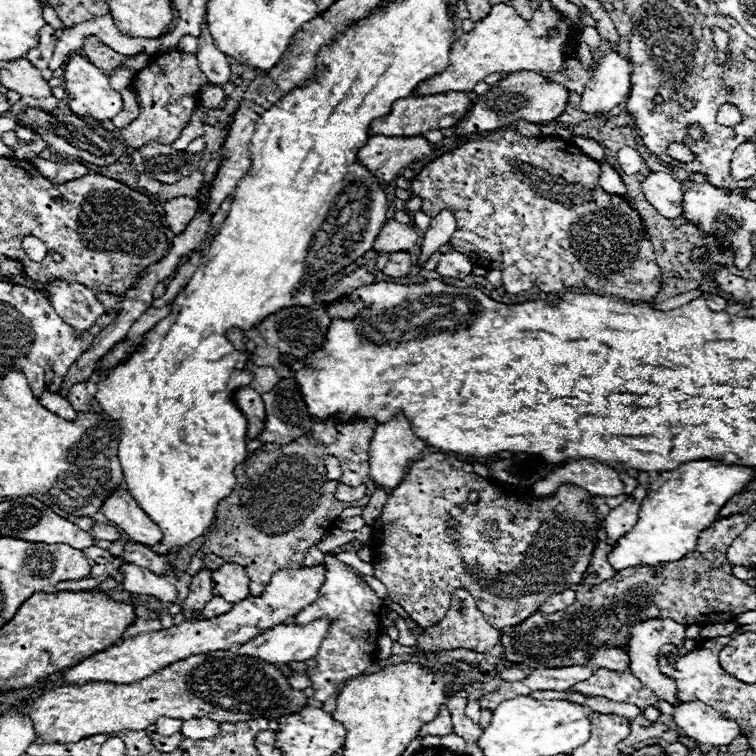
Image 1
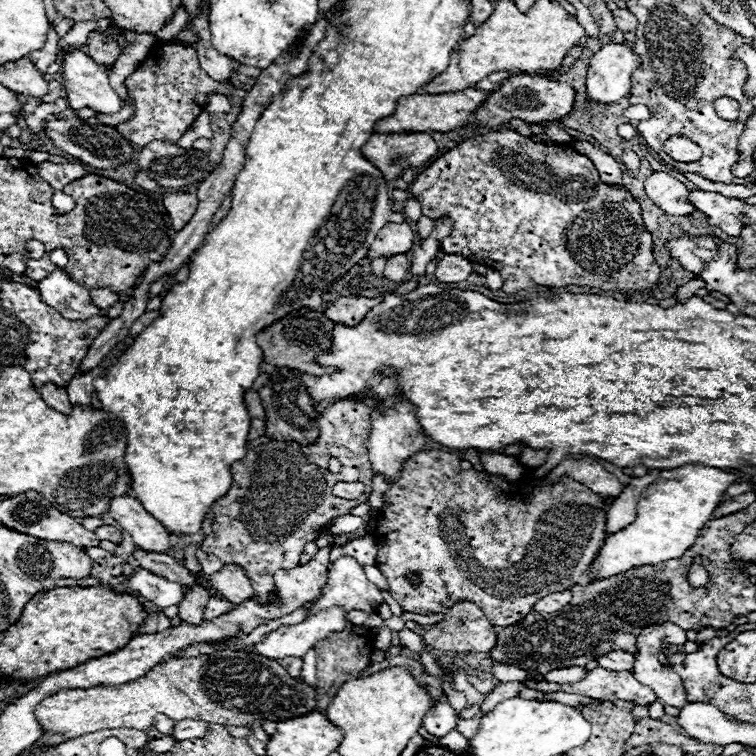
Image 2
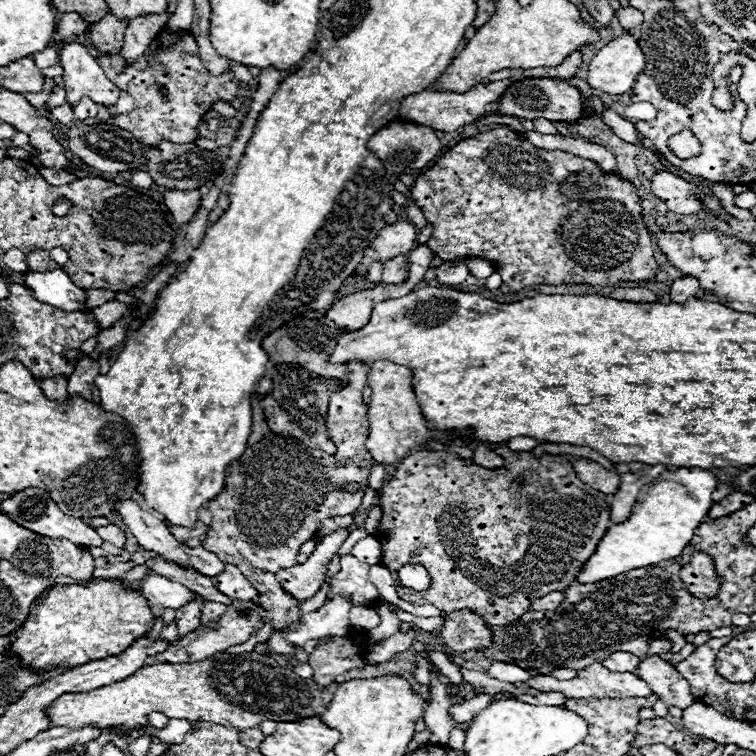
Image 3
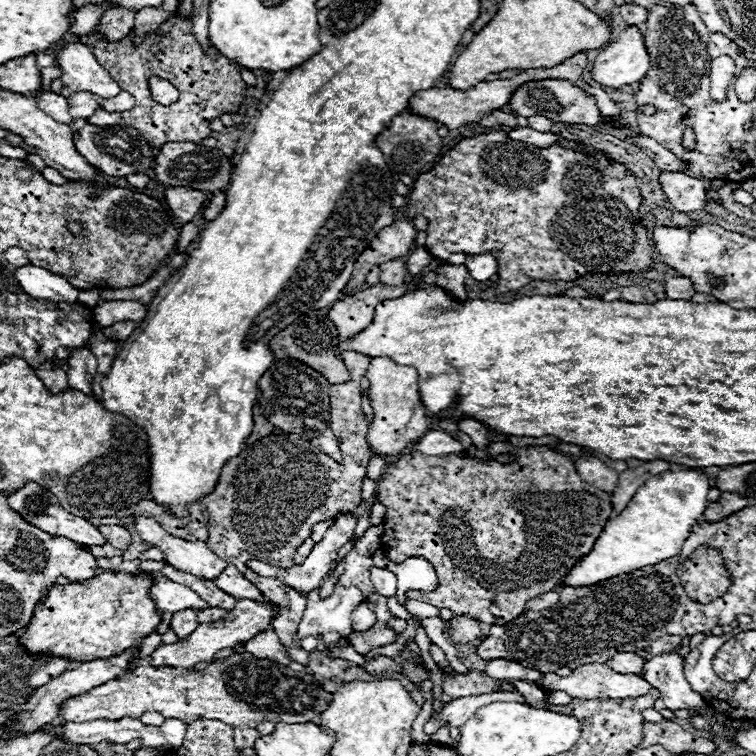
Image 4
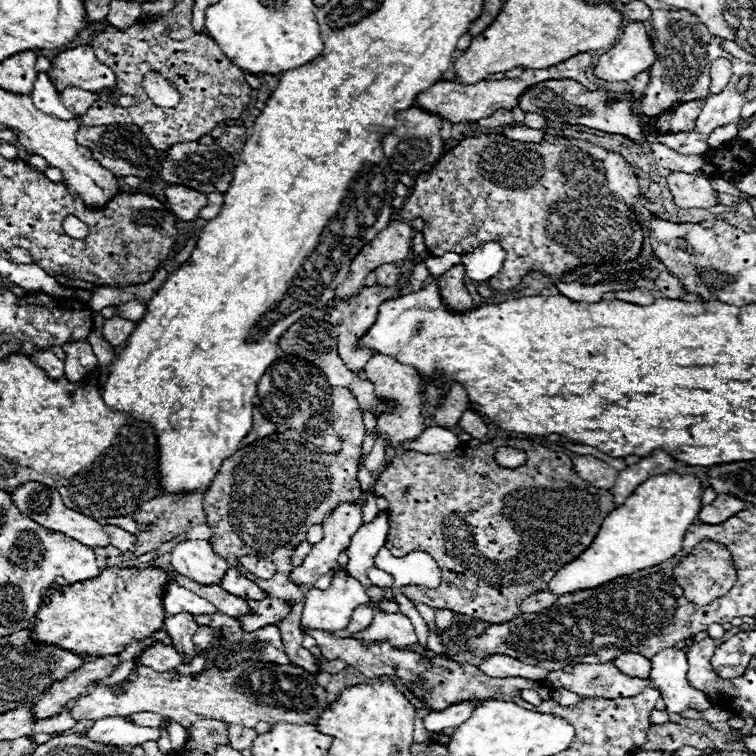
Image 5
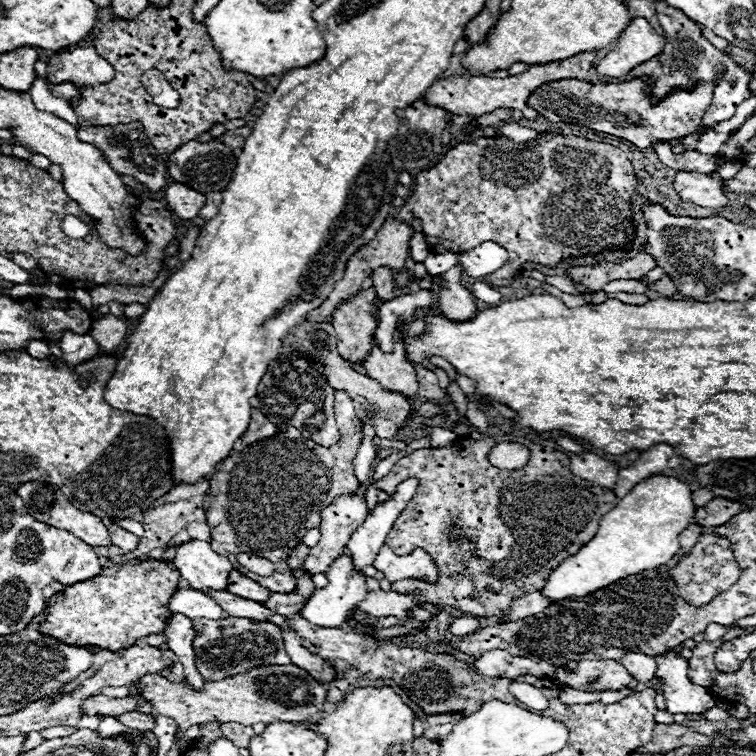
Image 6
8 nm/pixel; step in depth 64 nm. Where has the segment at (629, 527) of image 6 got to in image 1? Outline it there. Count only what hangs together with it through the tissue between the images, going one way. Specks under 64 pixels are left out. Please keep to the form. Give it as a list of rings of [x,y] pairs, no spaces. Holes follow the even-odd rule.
[[[708,460],[686,462],[672,472],[660,472],[658,480],[650,484],[646,498],[642,500],[638,522],[632,532],[624,534],[612,544],[608,562],[614,570],[630,566],[660,562],[674,562],[684,558],[696,548],[696,540],[702,530],[718,520],[718,510],[738,494],[748,482],[752,482],[754,470],[746,466],[726,466]]]

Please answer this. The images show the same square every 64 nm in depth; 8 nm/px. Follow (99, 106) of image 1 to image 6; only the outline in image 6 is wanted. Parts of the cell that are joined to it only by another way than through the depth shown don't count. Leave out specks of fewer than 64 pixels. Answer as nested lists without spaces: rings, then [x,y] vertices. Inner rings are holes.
[[[70,48],[54,54],[48,60],[50,82],[72,82],[76,86],[106,84],[114,78],[114,68],[108,60],[100,58],[96,48]]]

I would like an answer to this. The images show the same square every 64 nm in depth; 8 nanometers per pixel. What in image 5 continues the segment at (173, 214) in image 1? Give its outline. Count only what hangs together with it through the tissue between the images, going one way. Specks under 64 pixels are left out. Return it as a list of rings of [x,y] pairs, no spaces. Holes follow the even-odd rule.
[[[168,186],[166,190],[166,200],[170,210],[180,218],[180,220],[194,220],[198,218],[198,212],[206,206],[206,194],[200,194],[196,190],[188,190],[186,186]]]

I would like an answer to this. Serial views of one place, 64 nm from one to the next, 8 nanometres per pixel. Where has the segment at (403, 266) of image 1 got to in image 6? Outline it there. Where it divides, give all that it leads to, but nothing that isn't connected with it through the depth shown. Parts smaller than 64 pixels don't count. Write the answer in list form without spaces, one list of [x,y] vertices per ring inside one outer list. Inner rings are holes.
[[[378,268],[374,270],[372,274],[372,286],[376,290],[376,304],[374,304],[374,310],[376,310],[376,322],[378,322],[378,306],[386,300],[392,300],[394,298],[394,282],[392,282],[392,268]]]

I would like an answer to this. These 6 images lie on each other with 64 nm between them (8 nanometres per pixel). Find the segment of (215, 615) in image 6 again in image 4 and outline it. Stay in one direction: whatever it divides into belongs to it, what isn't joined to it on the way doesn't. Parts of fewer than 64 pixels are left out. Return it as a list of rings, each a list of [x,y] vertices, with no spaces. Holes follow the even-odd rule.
[[[156,574],[156,582],[150,588],[150,594],[152,594],[152,598],[156,598],[156,606],[160,610],[172,612],[172,614],[176,614],[180,610],[188,610],[188,608],[194,608],[194,610],[210,608],[208,602],[204,602],[196,592],[164,578],[162,574]]]

